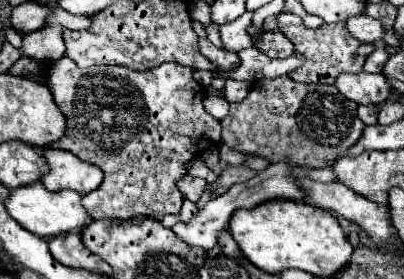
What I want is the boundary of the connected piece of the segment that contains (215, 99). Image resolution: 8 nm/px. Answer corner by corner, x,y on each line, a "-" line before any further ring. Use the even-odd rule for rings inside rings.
206,96
204,98
204,106
206,106
206,112
212,114
214,118
222,120
226,114
228,114
228,100
226,98
220,98
220,96

